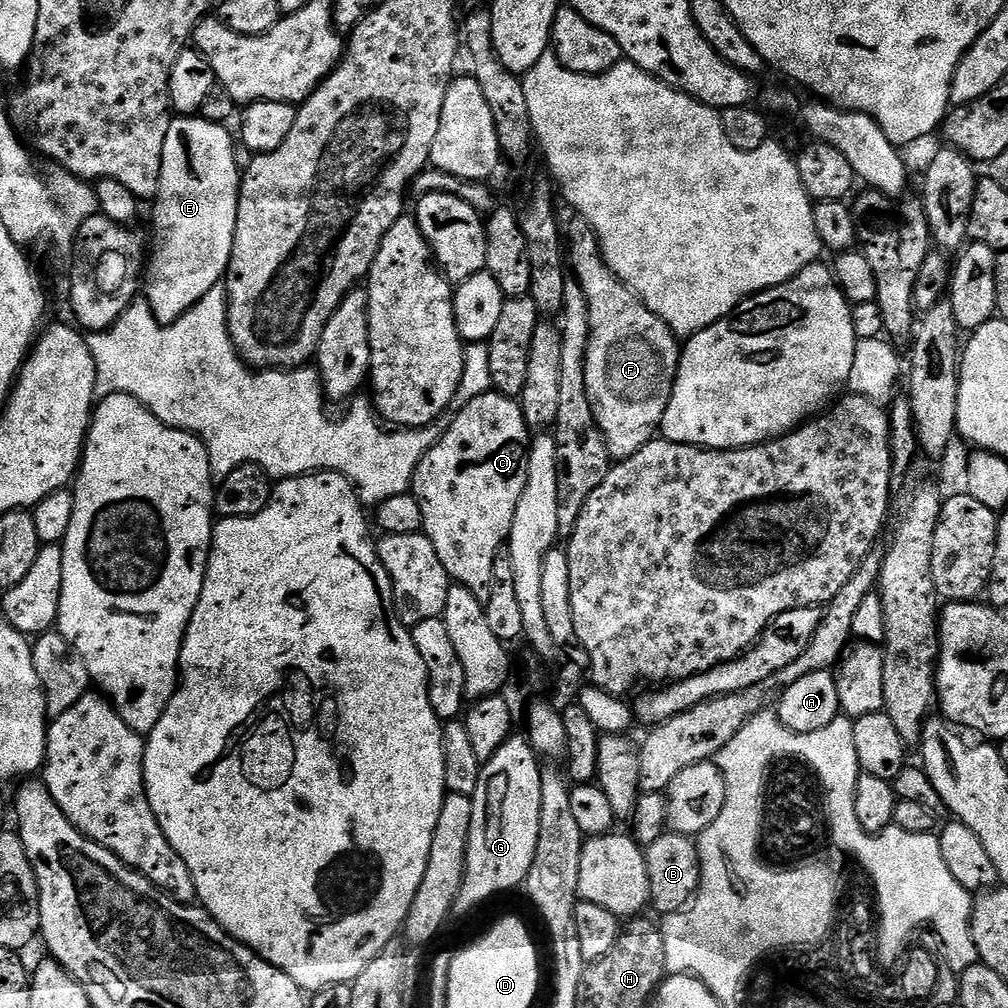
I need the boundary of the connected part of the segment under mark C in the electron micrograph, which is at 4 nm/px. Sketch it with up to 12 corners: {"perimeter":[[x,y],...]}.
{"perimeter":[[466,402],[414,470],[452,584],[490,598],[534,436]]}

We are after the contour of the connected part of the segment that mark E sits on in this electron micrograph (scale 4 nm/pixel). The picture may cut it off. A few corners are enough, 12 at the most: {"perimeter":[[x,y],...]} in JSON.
{"perimeter":[[176,118],[143,295],[160,324],[228,271],[242,175],[223,124]]}

